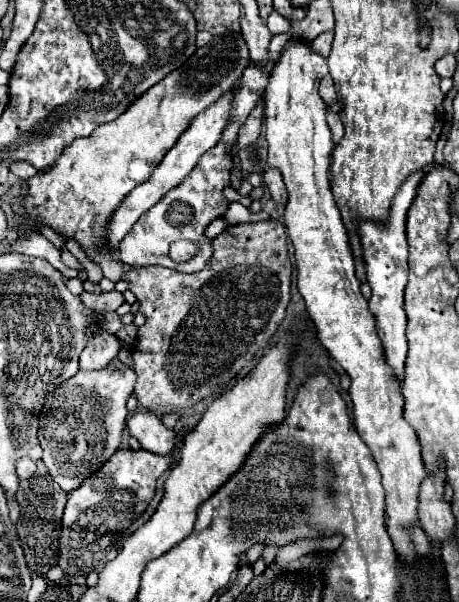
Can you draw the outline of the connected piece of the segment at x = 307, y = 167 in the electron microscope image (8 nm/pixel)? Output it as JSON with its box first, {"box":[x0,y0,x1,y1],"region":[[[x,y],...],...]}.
{"box":[265,41,427,567],"region":[[[291,41],[277,67],[273,69],[271,83],[265,89],[265,137],[269,145],[267,165],[277,167],[283,173],[283,181],[289,193],[289,201],[285,205],[285,225],[287,233],[291,237],[291,243],[295,247],[295,263],[297,263],[297,287],[299,293],[305,299],[307,313],[313,319],[317,327],[317,337],[329,351],[329,355],[349,373],[351,387],[349,395],[353,401],[353,419],[355,429],[365,441],[365,445],[371,449],[371,455],[377,463],[377,469],[383,475],[383,487],[385,487],[385,501],[387,501],[387,529],[391,535],[391,541],[395,545],[395,551],[401,557],[401,563],[405,567],[415,565],[415,549],[409,539],[407,527],[413,527],[417,523],[417,495],[419,495],[419,483],[425,479],[427,471],[423,467],[421,459],[421,447],[417,441],[415,429],[403,419],[403,395],[401,395],[401,381],[395,379],[395,373],[387,365],[383,357],[383,345],[377,335],[375,317],[367,307],[365,297],[359,291],[359,279],[355,277],[353,267],[353,253],[349,247],[347,229],[341,221],[339,209],[335,205],[331,185],[329,185],[329,165],[331,165],[331,153],[333,153],[333,139],[331,131],[325,121],[327,105],[323,103],[319,95],[319,81],[327,75],[327,59],[317,55],[309,43],[297,43]]]}

